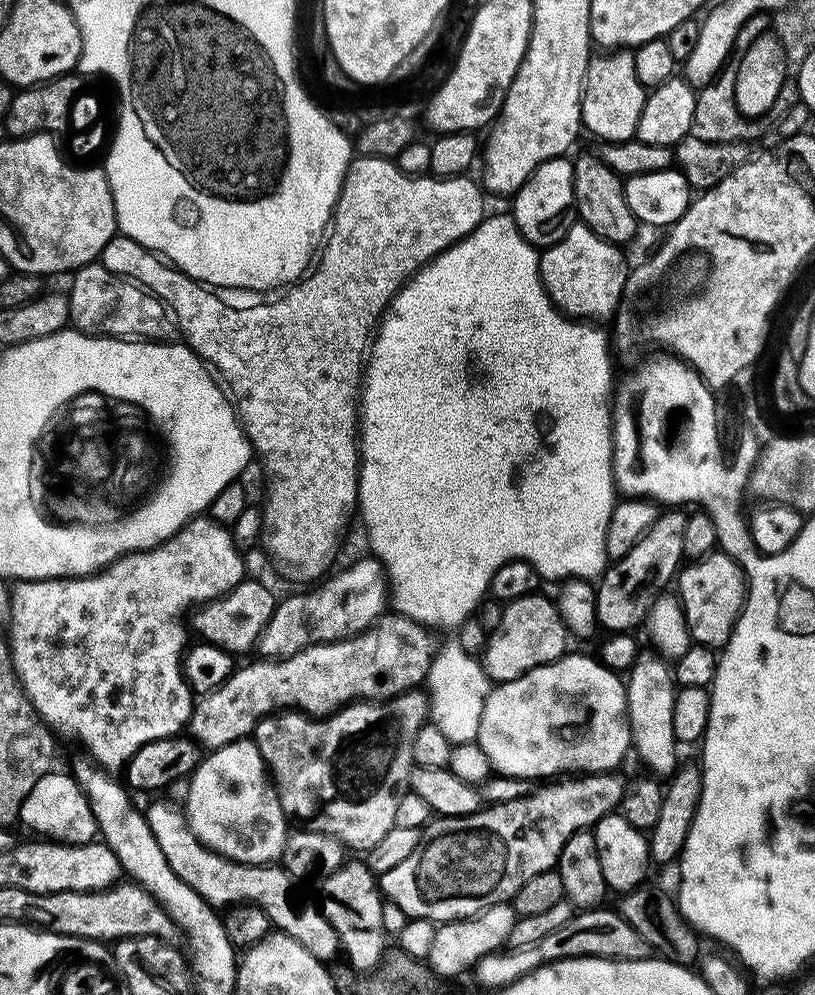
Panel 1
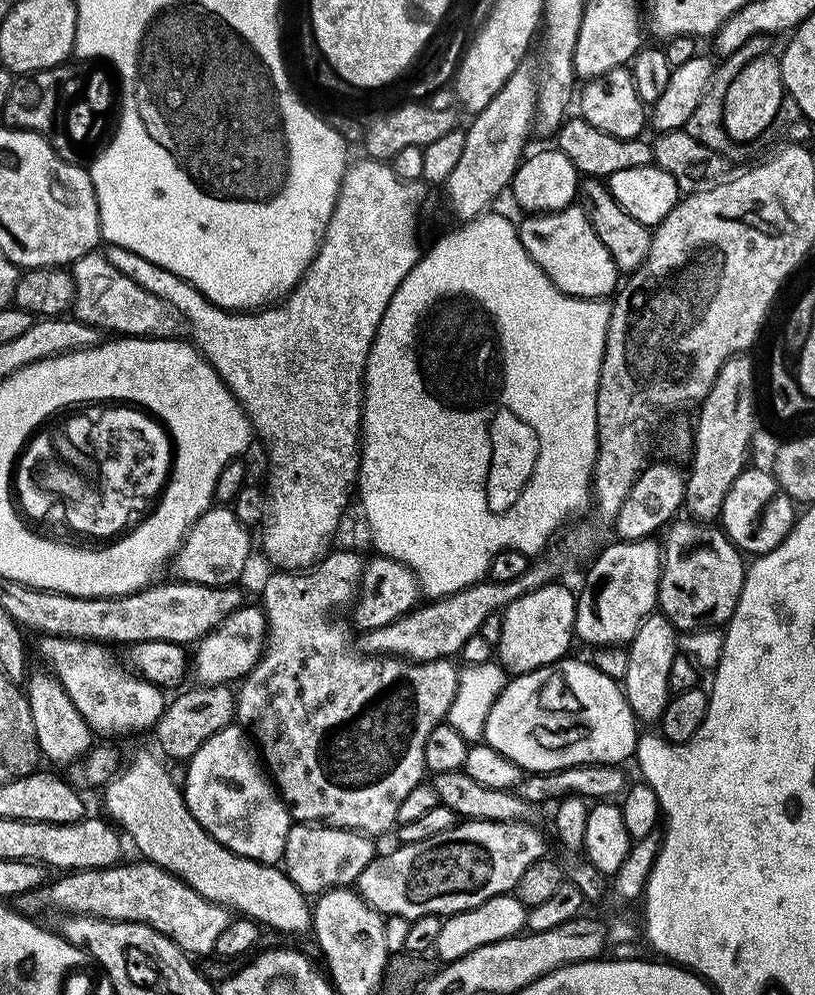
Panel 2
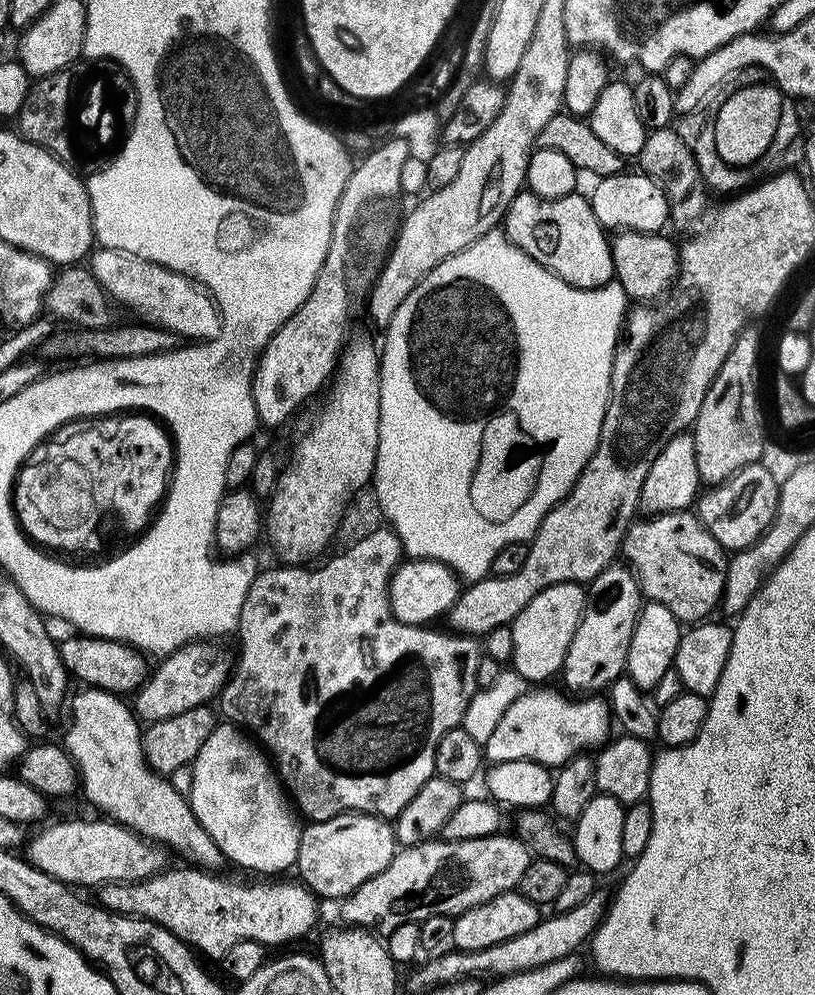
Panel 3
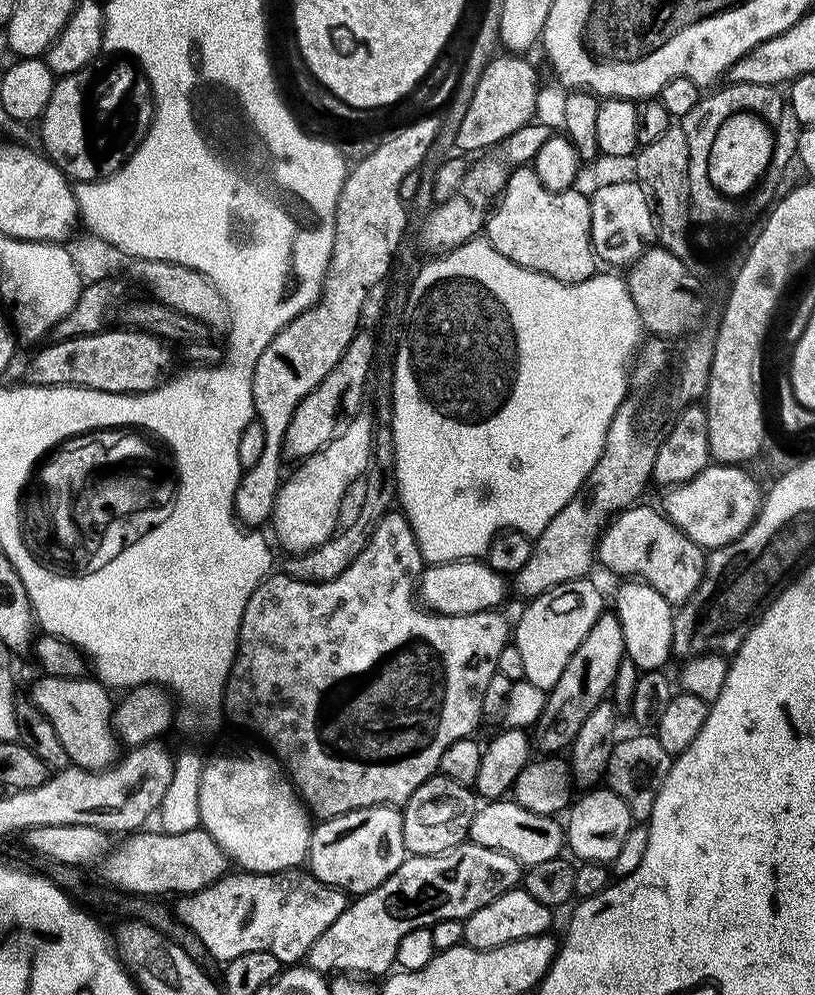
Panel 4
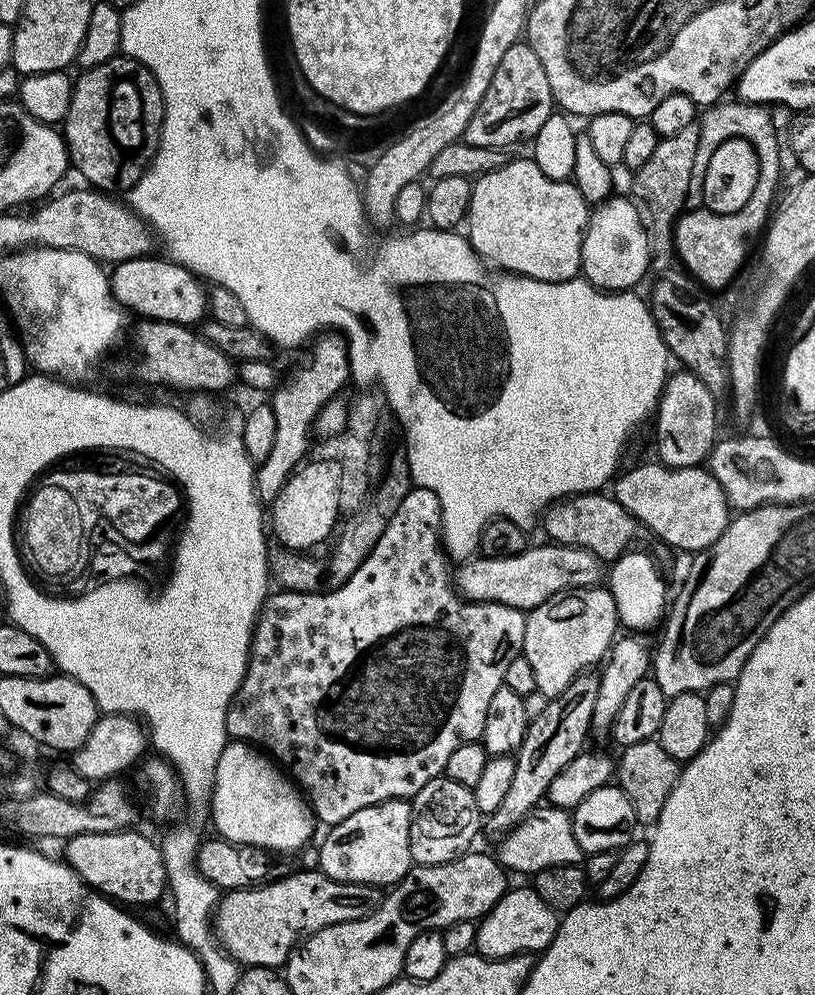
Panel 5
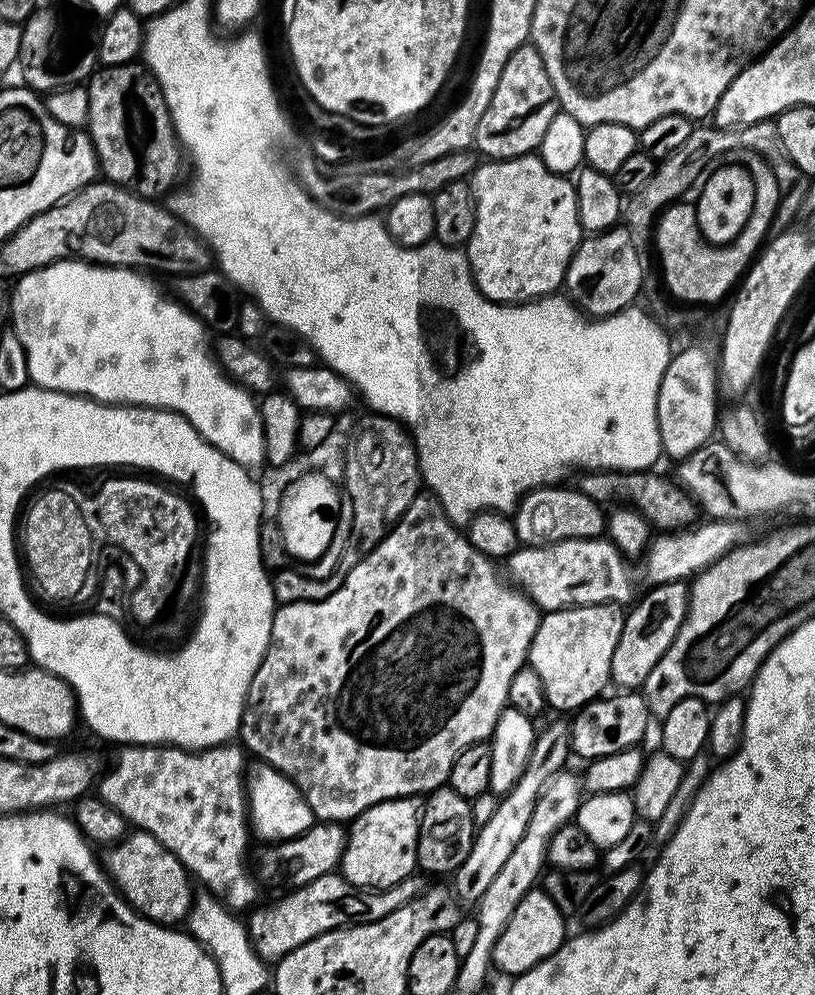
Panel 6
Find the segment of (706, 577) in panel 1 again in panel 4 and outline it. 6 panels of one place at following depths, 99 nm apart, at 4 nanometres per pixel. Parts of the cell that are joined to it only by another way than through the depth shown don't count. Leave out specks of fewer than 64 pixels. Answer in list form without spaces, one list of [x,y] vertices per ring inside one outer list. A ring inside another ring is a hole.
[[[640,502],[612,517],[596,543],[596,559],[599,567],[604,567],[606,571],[613,572],[619,578],[639,578],[653,587],[670,605],[679,606],[685,604],[698,590],[704,573],[706,552],[691,541],[674,522],[668,520],[662,511],[654,508],[647,508],[644,502]]]

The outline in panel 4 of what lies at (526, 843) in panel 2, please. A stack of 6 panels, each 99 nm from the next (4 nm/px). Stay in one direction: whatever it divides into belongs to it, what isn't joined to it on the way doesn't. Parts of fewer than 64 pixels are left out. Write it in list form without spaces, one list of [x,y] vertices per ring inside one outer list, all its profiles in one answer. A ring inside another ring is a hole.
[[[471,842],[433,856],[409,855],[374,890],[355,897],[348,909],[330,925],[308,951],[306,964],[323,974],[355,974],[360,978],[384,978],[393,971],[398,942],[410,930],[431,928],[446,918],[465,921],[486,902],[494,902],[503,892],[522,880],[522,865],[508,853]]]

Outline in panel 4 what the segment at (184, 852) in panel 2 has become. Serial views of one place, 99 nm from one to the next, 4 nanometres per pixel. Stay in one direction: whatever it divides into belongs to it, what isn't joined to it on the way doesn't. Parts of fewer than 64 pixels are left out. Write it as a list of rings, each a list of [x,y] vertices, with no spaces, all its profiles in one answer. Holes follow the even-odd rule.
[[[47,675],[40,678],[28,693],[29,699],[48,719],[50,726],[54,726],[54,731],[58,733],[58,739],[61,740],[62,746],[66,746],[69,761],[80,768],[88,769],[89,772],[98,772],[109,767],[117,759],[118,741],[112,730],[114,702],[109,696],[111,693],[107,687],[92,678],[60,678]]]

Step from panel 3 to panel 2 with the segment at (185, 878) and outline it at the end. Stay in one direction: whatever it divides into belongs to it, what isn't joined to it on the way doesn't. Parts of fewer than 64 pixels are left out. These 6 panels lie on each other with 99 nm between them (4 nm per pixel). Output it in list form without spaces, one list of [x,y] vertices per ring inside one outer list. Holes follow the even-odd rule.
[[[139,863],[128,864],[125,868],[120,868],[121,866],[86,868],[75,874],[61,875],[64,877],[54,881],[45,890],[44,896],[54,907],[65,908],[63,911],[68,914],[91,914],[103,920],[125,920],[150,926],[154,930],[158,930],[158,934],[173,940],[182,951],[193,957],[204,956],[207,952],[211,953],[215,943],[218,942],[219,935],[229,926],[229,909],[202,898],[202,894],[198,894],[198,890],[194,890],[189,884],[182,882],[173,872],[167,872],[165,868],[159,868],[156,864]]]

